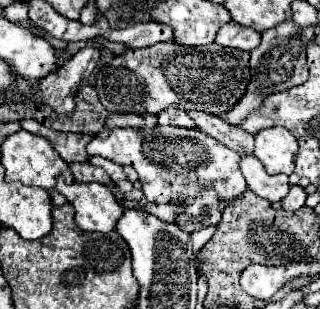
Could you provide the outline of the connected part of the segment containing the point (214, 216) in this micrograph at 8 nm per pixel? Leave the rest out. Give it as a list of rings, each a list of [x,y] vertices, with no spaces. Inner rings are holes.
[[[204,189],[202,193],[198,193],[198,197],[178,197],[170,203],[182,207],[182,213],[174,219],[174,223],[188,235],[210,225],[218,227],[222,219],[220,197],[218,193],[214,193],[214,189]]]

